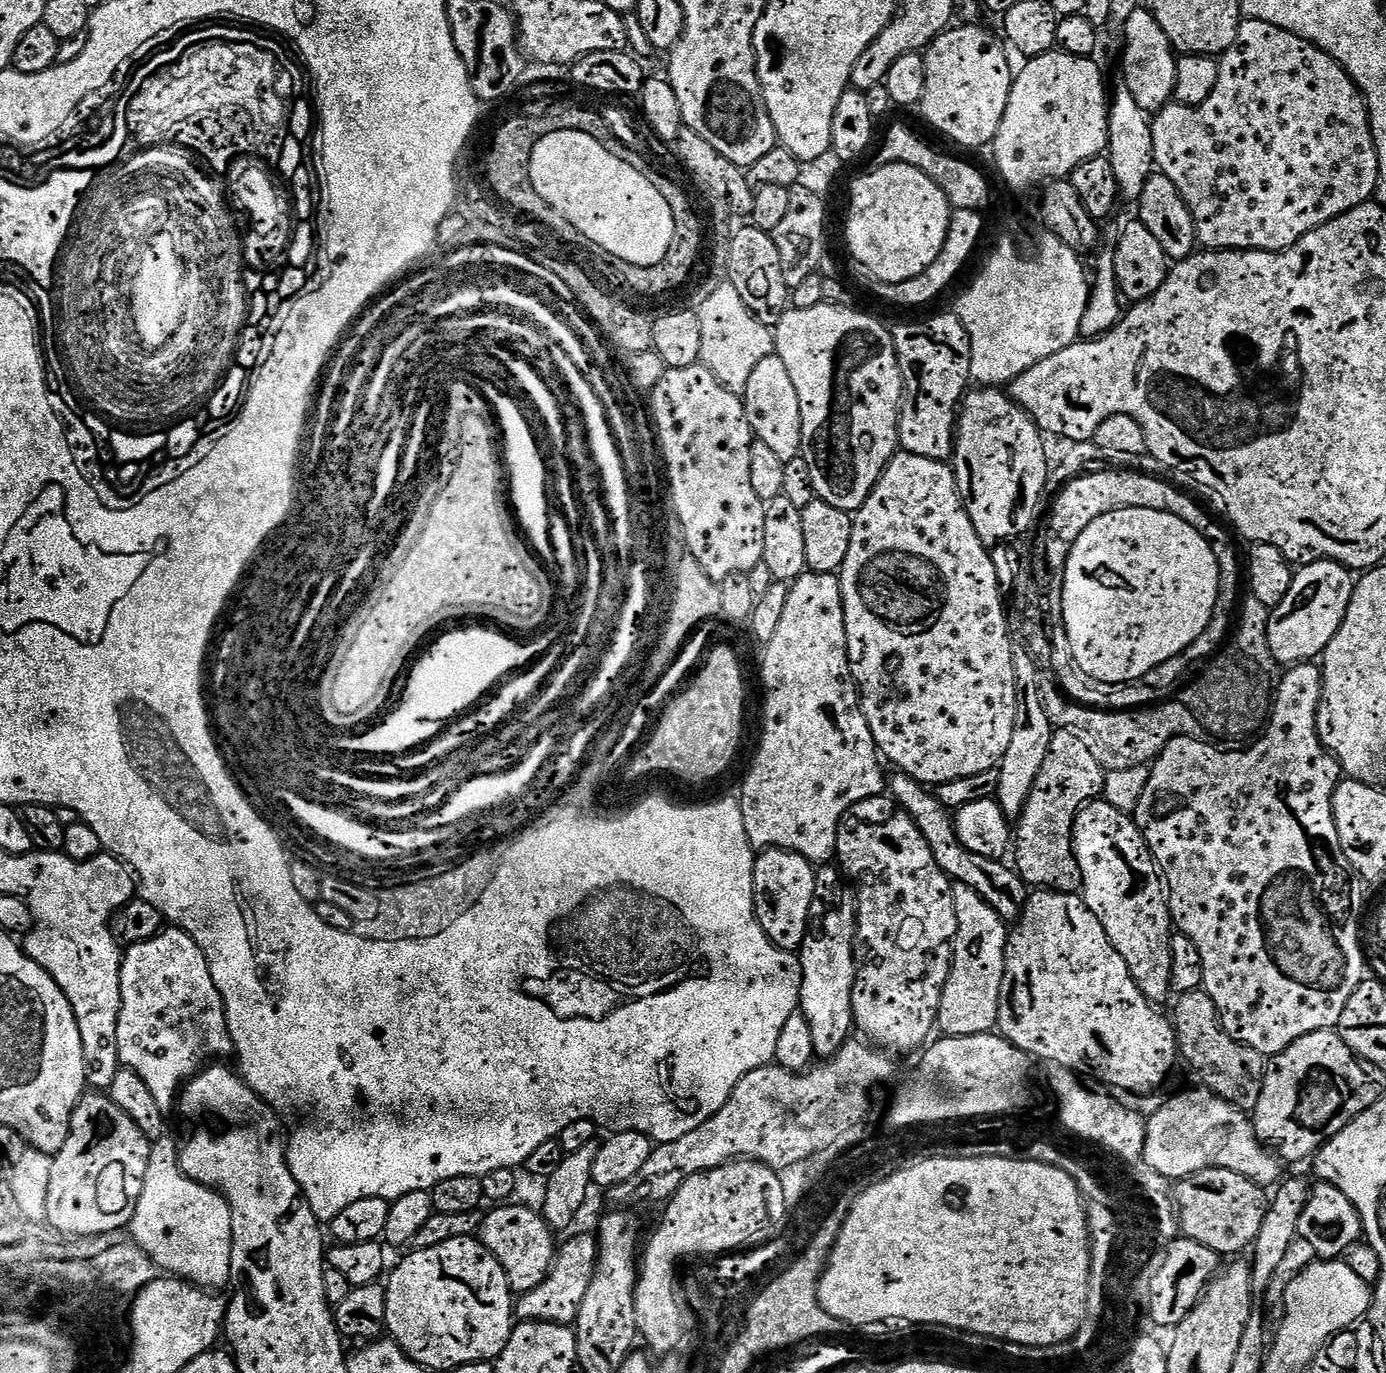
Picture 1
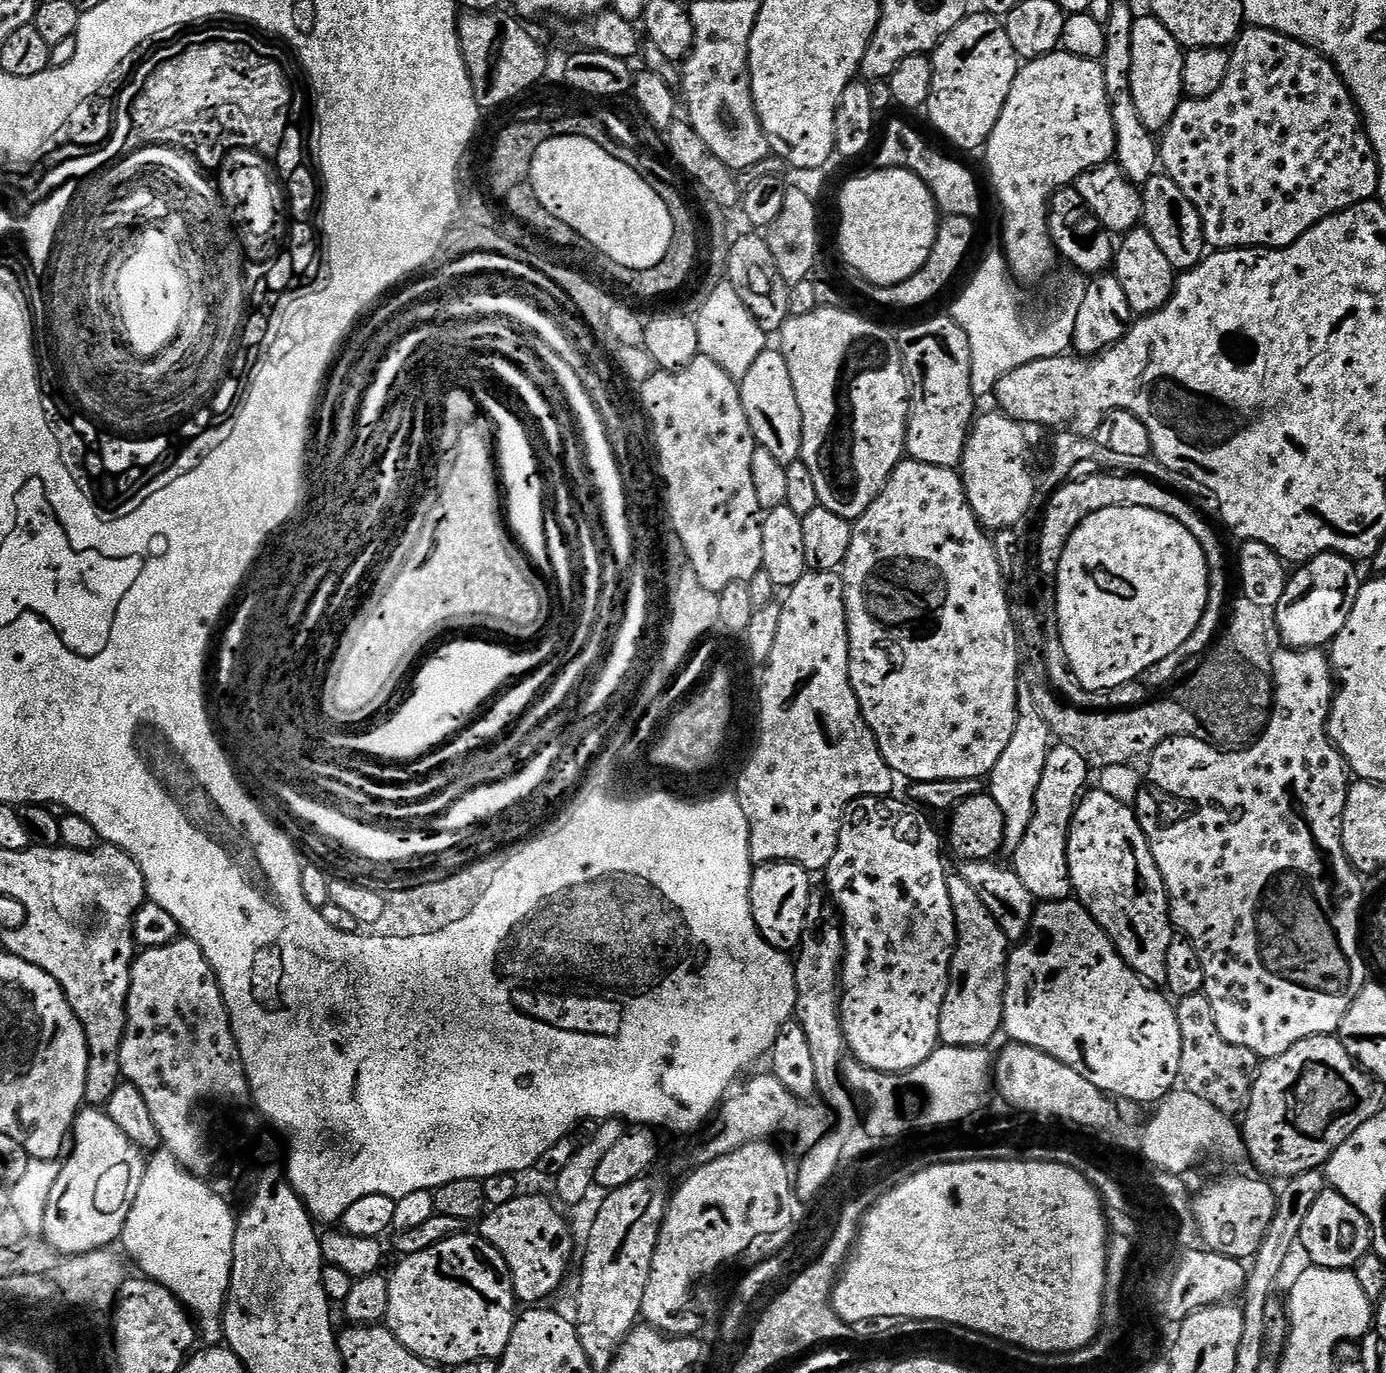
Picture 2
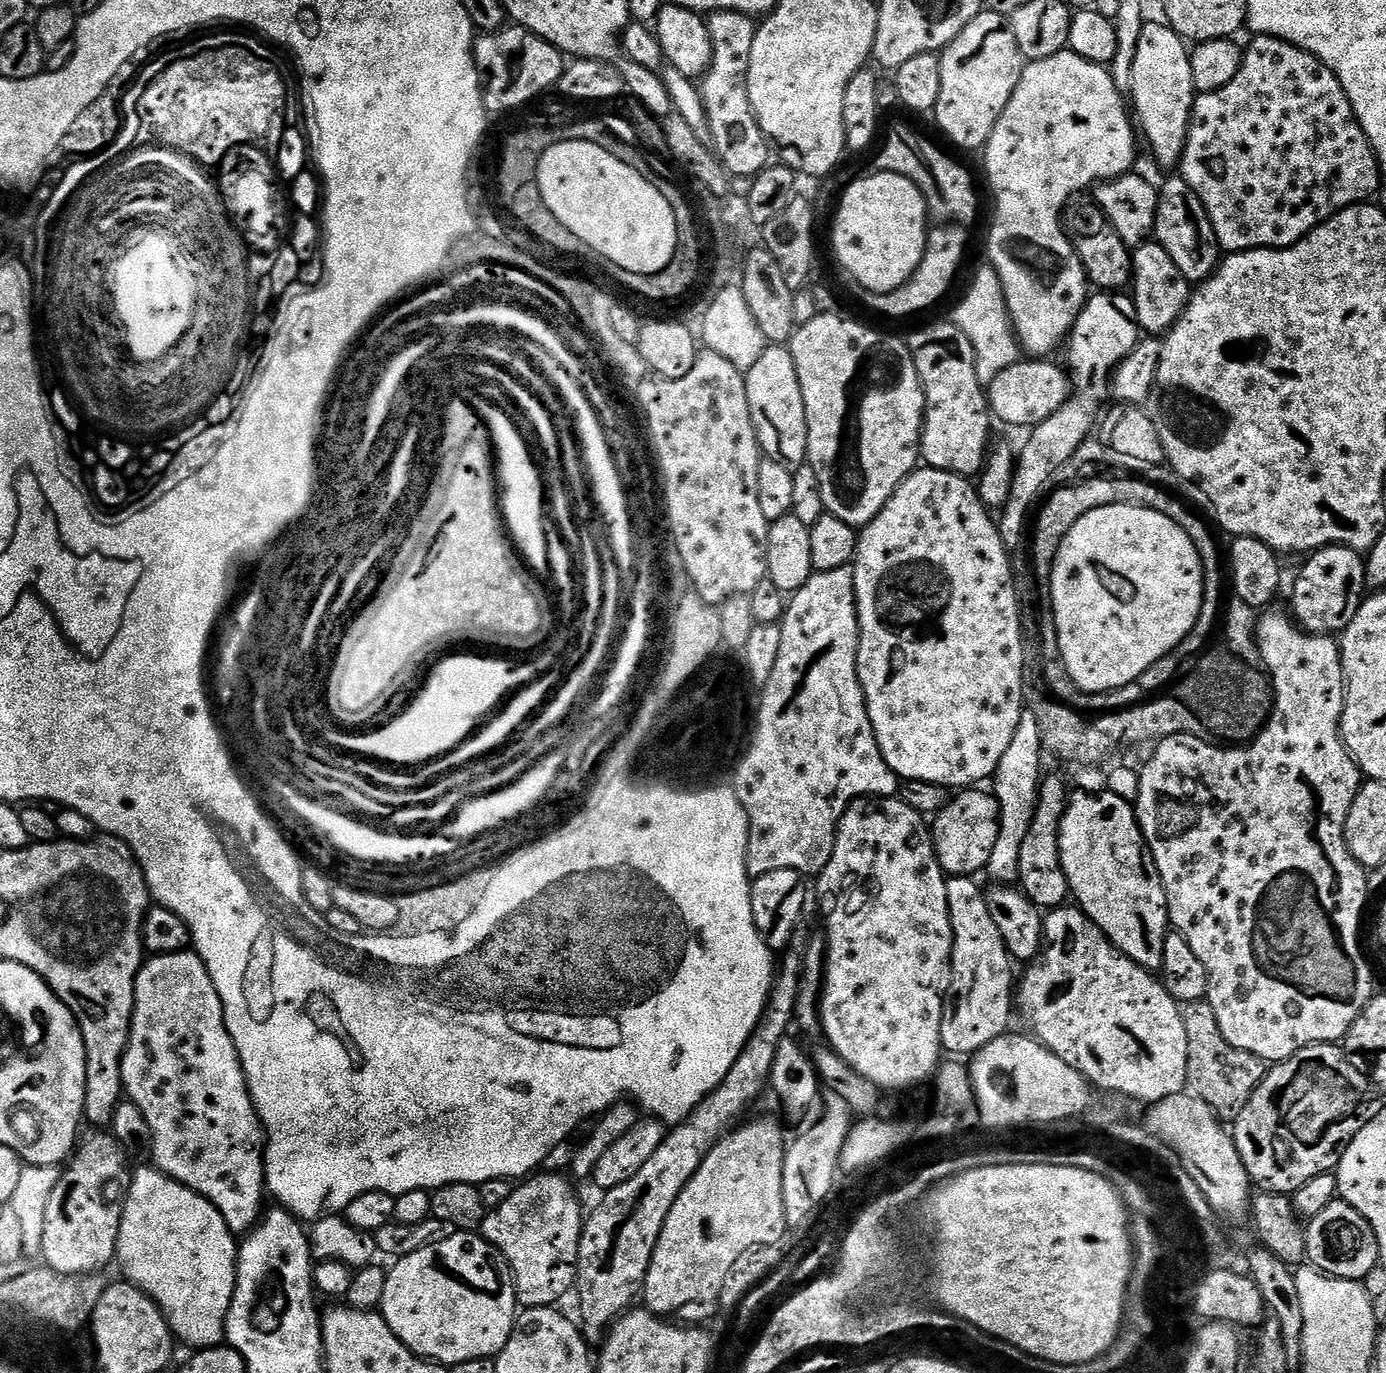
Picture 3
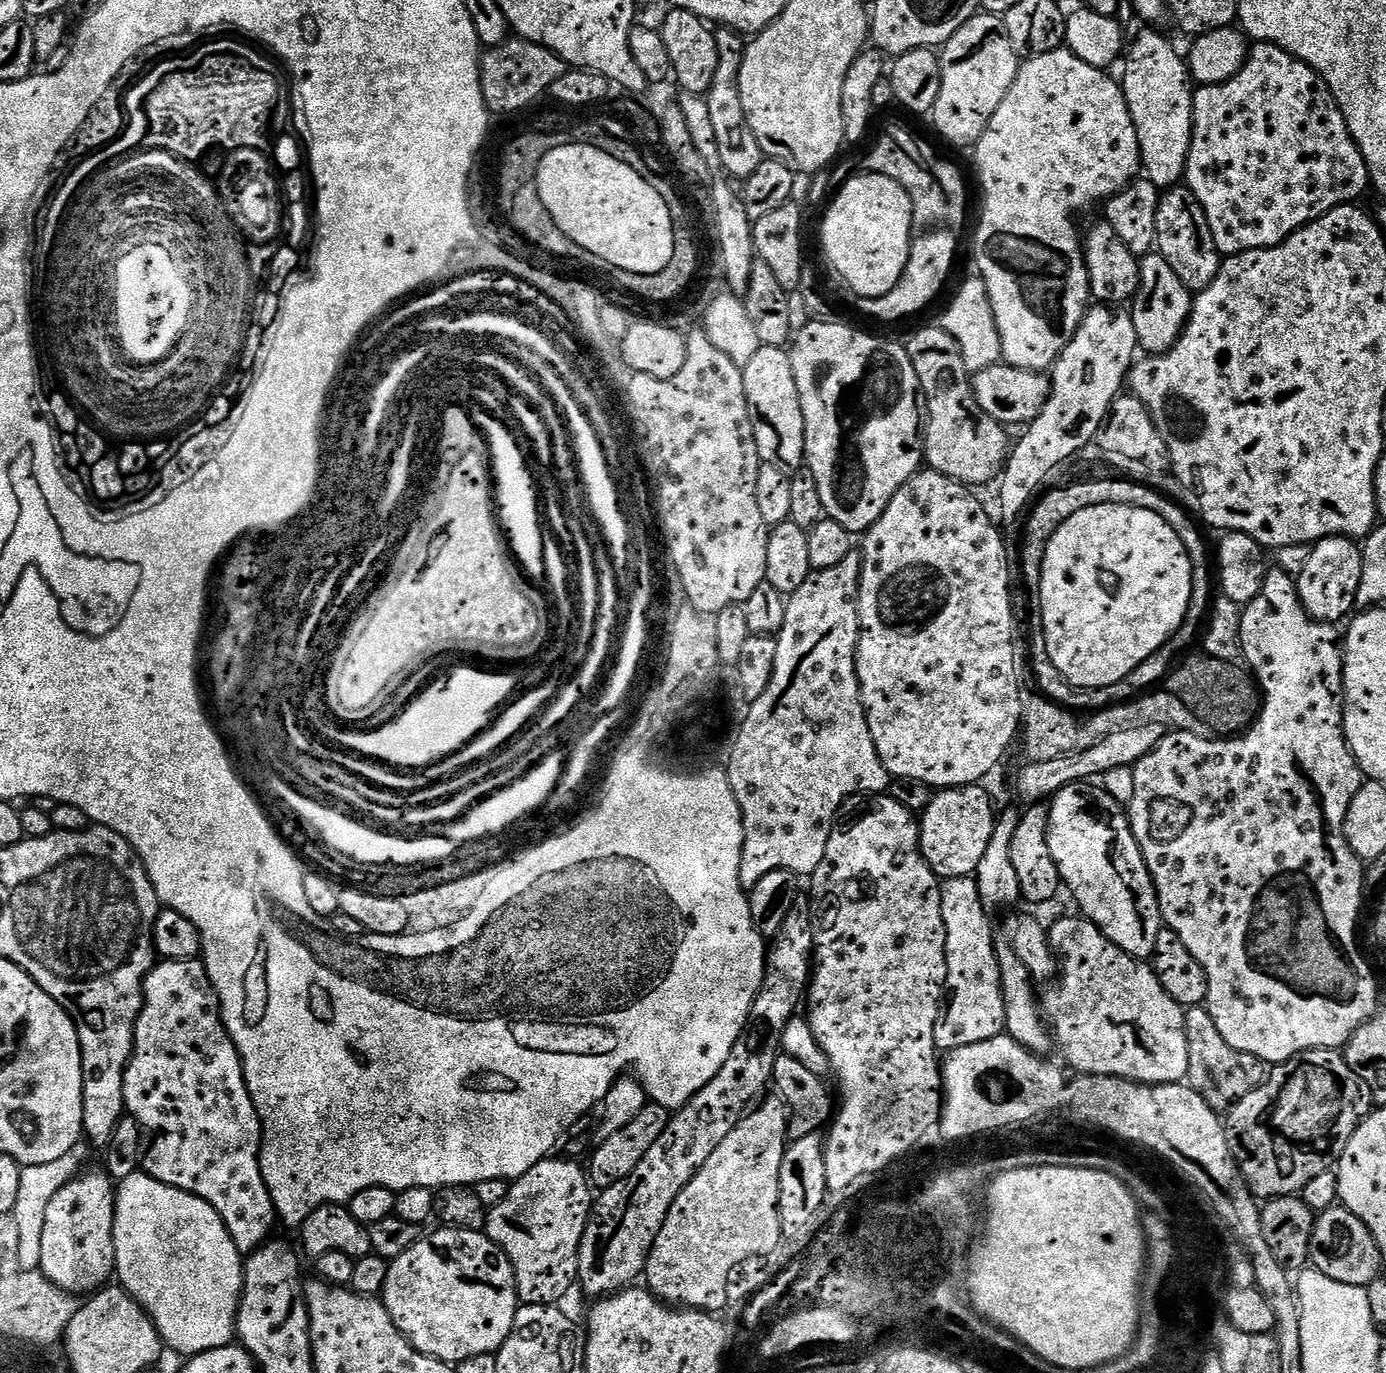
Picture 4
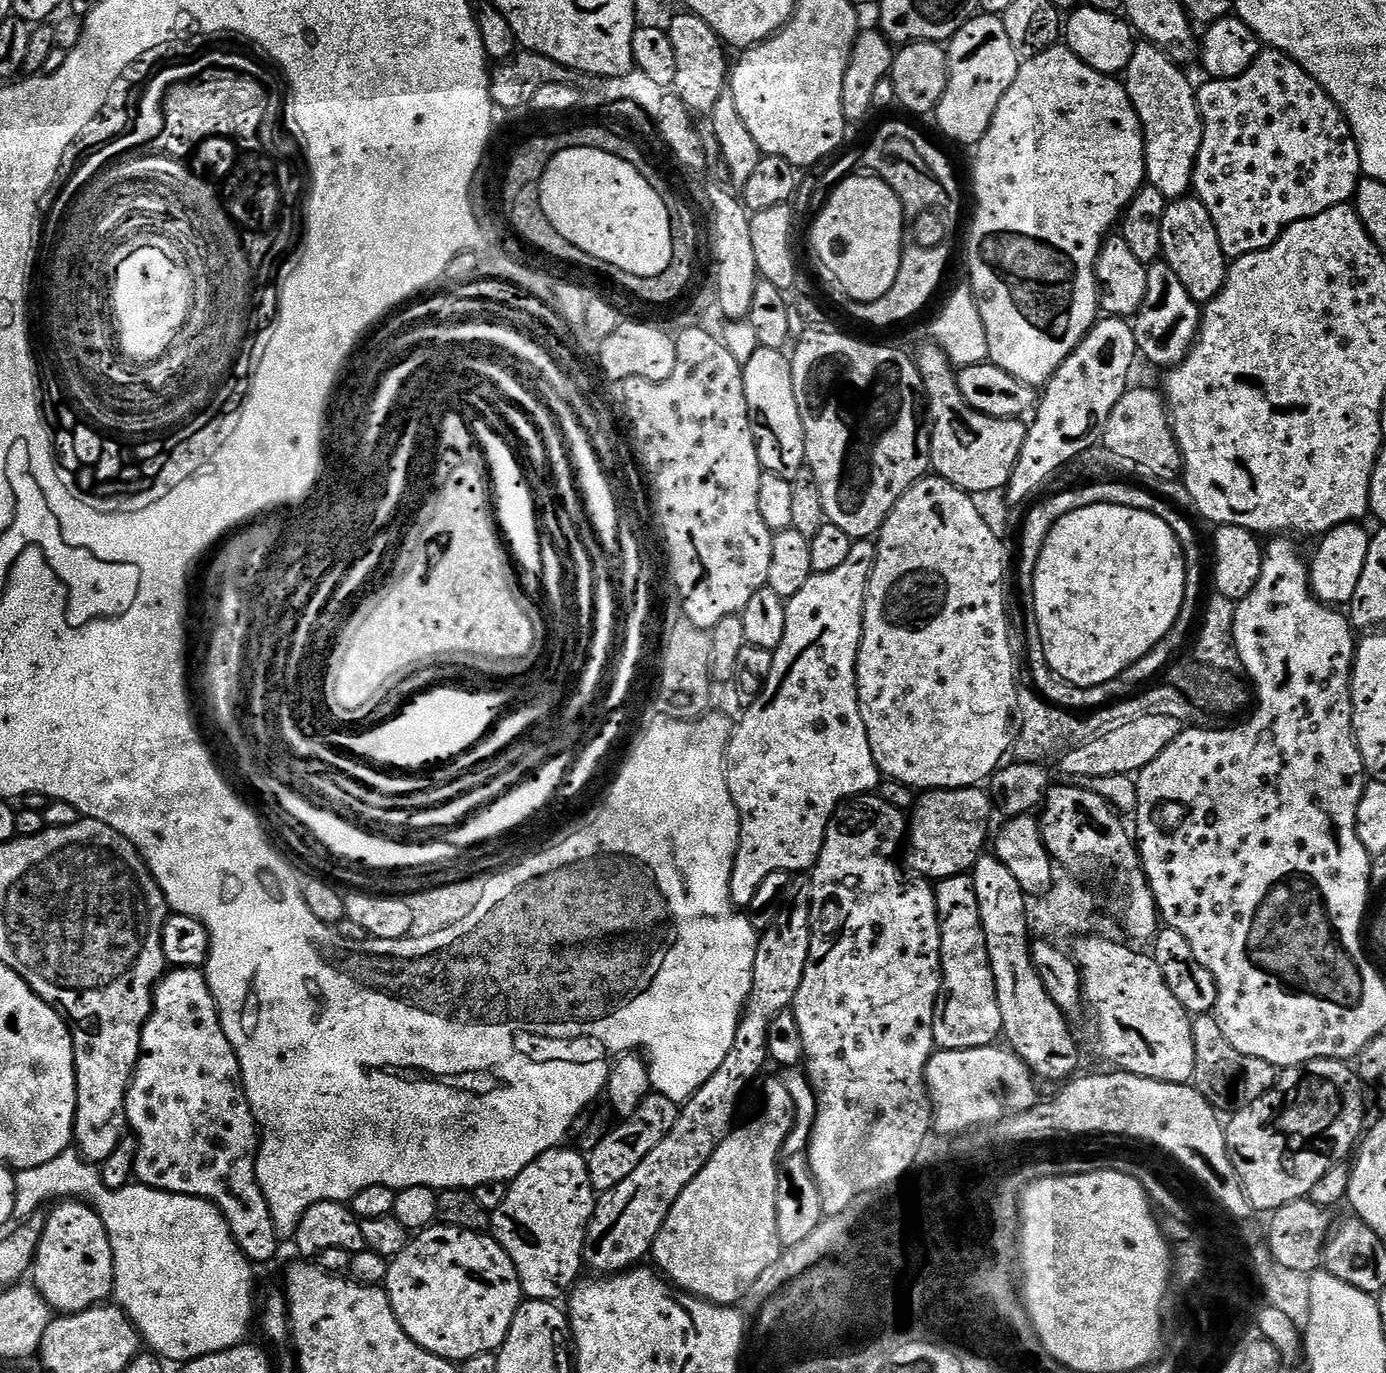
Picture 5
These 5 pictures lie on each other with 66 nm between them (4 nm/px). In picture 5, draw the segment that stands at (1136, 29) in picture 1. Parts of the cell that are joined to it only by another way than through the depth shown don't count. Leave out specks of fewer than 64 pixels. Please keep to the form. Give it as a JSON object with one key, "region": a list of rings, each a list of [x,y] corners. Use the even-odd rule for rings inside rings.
{"region":[[[1137,43],[1122,83],[1144,127],[1144,161],[1146,180],[1169,200],[1180,200],[1193,191],[1192,175],[1198,150],[1204,137],[1200,107],[1196,105],[1197,89],[1192,88],[1181,65],[1156,44]]]}

